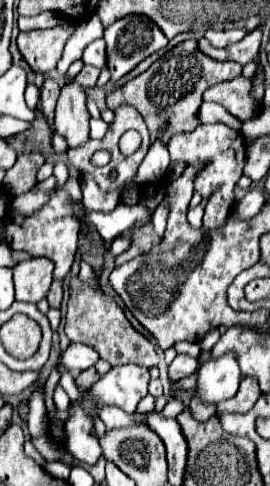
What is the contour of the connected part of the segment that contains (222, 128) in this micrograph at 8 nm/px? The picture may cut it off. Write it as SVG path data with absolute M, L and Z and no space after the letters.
M222 122L200 124L192 132L178 132L170 136L168 150L170 150L172 162L182 162L182 164L202 162L204 164L194 178L194 190L200 196L208 198L208 208L204 210L202 219L203 228L204 230L216 230L223 226L234 204L234 186L238 178L242 176L242 166L244 166L244 156L246 156L246 144L242 134Z

